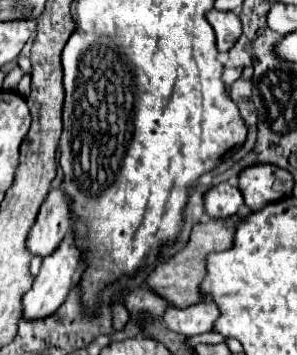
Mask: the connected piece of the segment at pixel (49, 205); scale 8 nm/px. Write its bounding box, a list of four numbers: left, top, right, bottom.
[25,189,69,257]

